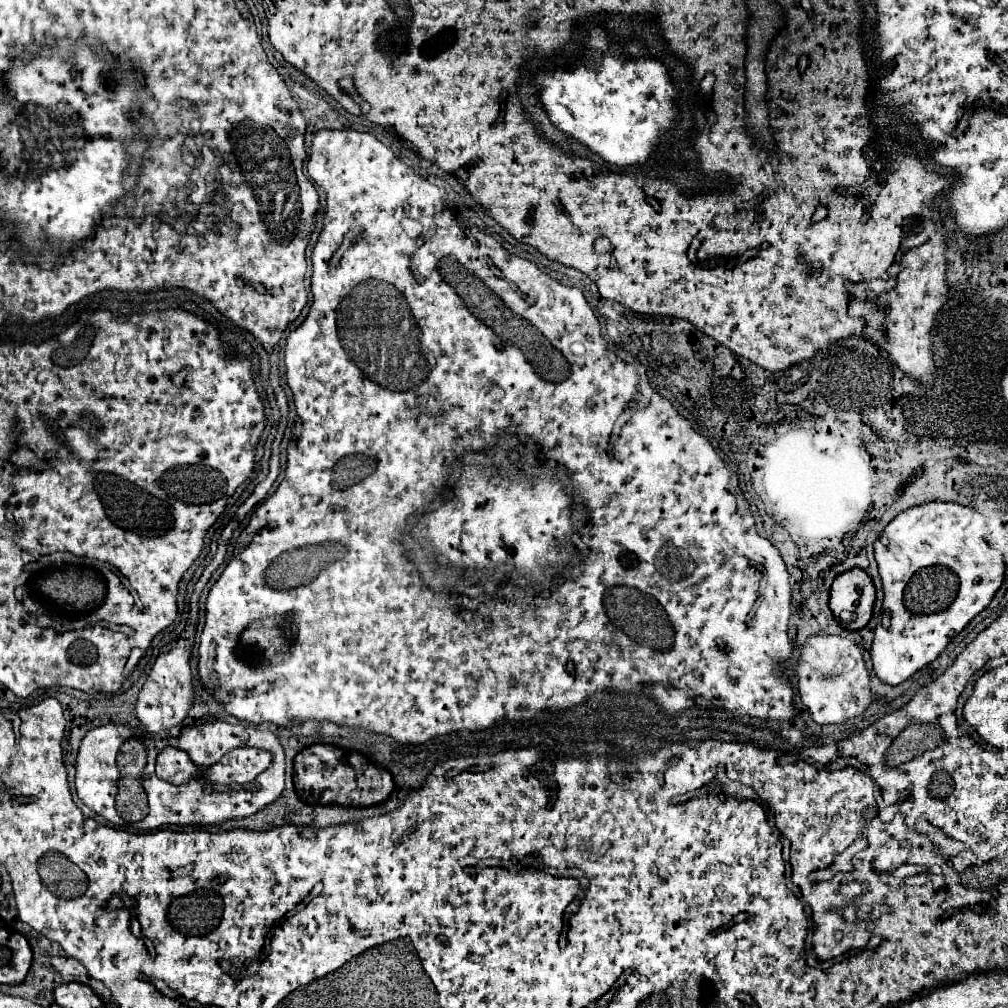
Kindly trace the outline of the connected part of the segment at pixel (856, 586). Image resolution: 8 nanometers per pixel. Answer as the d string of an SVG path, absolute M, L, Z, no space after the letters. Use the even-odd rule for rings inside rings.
M853 568L835 578L831 586L829 606L833 616L839 618L843 628L847 630L865 628L871 620L873 604L875 604L875 586L865 570ZM839 614L851 614L851 616L847 618Z

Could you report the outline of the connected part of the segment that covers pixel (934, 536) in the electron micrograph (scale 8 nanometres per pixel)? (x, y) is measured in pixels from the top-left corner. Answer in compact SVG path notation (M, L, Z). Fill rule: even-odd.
M929 502L895 516L875 542L875 560L883 580L883 608L891 614L891 626L875 628L871 660L877 678L891 686L905 682L915 672L931 664L945 650L951 638L989 606L1005 576L1003 554L991 540L985 528L985 518L977 510L953 502Z

